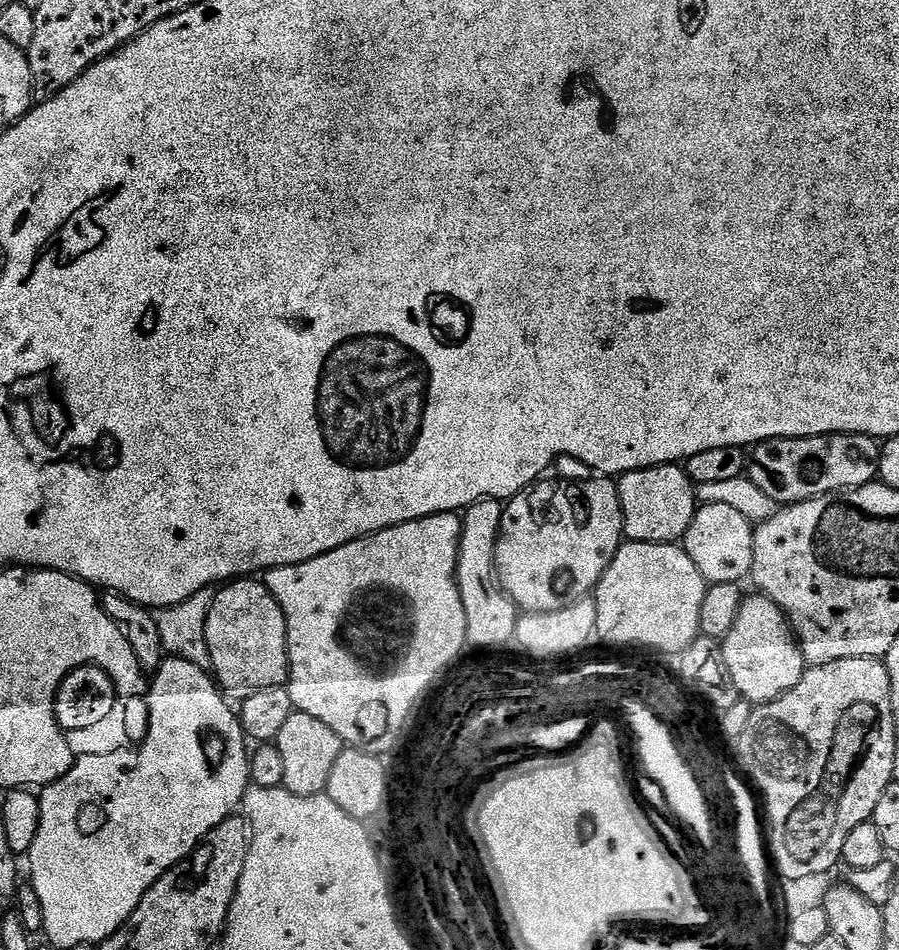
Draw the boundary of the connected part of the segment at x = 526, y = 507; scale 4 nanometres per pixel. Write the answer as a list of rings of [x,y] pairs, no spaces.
[[[541,478],[529,488],[524,488],[518,495],[512,497],[503,505],[504,513],[500,523],[500,533],[496,539],[496,570],[495,577],[500,582],[500,587],[504,589],[507,596],[513,600],[517,609],[525,613],[530,612],[553,612],[559,608],[565,608],[568,604],[575,604],[576,601],[585,599],[600,583],[600,579],[606,574],[610,562],[616,557],[616,552],[620,549],[622,541],[625,539],[624,519],[622,518],[622,506],[620,505],[620,495],[616,489],[616,484],[608,478],[592,478],[596,480],[580,480],[575,484],[572,480],[548,480]]]

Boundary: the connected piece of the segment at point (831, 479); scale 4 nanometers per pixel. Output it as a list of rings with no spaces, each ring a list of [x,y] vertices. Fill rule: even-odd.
[[[847,434],[764,440],[751,449],[746,460],[746,475],[754,486],[759,486],[769,498],[774,498],[777,506],[797,504],[815,496],[829,496],[831,492],[844,492],[847,488],[873,483],[880,471],[880,449],[881,445],[871,436]]]

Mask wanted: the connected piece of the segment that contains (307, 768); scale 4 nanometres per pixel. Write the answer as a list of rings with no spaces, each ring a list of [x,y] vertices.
[[[292,711],[290,718],[282,726],[274,741],[278,754],[282,754],[282,763],[286,769],[283,787],[299,796],[319,796],[330,782],[331,770],[338,760],[340,752],[346,745],[326,722],[318,722],[318,718],[310,718],[305,712]]]

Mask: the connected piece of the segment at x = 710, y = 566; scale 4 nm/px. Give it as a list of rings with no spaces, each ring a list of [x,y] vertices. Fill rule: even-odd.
[[[700,504],[690,522],[690,530],[686,530],[682,547],[708,584],[740,584],[752,574],[754,525],[731,506]]]

